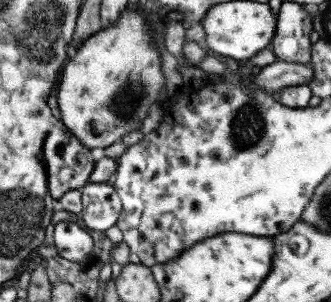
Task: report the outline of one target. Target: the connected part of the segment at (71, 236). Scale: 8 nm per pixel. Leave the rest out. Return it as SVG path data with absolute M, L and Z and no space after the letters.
M67 220L54 226L53 242L58 256L70 262L82 260L93 247L93 240L87 231Z

